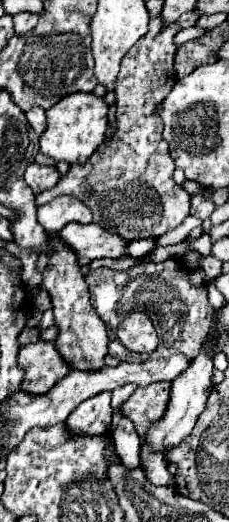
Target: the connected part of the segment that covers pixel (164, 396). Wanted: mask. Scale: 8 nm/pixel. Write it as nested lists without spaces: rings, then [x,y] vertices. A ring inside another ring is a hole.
[[[156,382],[146,388],[136,388],[136,392],[124,402],[122,412],[134,422],[134,428],[140,436],[140,442],[146,444],[146,430],[162,420],[166,406],[170,402],[172,382]]]

